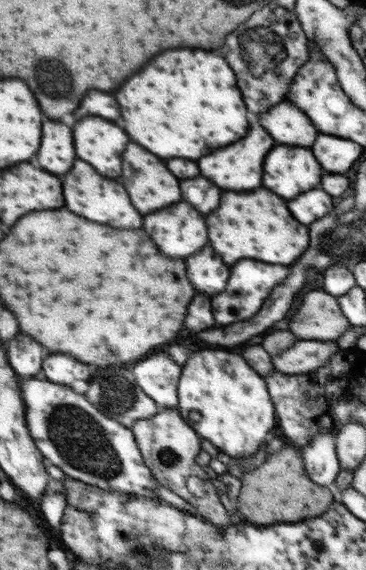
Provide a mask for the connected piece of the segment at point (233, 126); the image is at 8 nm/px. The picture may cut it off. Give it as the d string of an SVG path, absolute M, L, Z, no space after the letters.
M199 48L169 50L159 54L139 74L129 78L127 84L123 84L123 88L115 94L115 98L119 104L123 104L121 118L125 120L127 132L131 132L131 140L143 144L143 148L151 148L151 152L163 158L197 160L207 154L207 146L209 152L213 152L217 148L237 142L249 130L247 108L237 88L233 70L225 62L225 58Z

